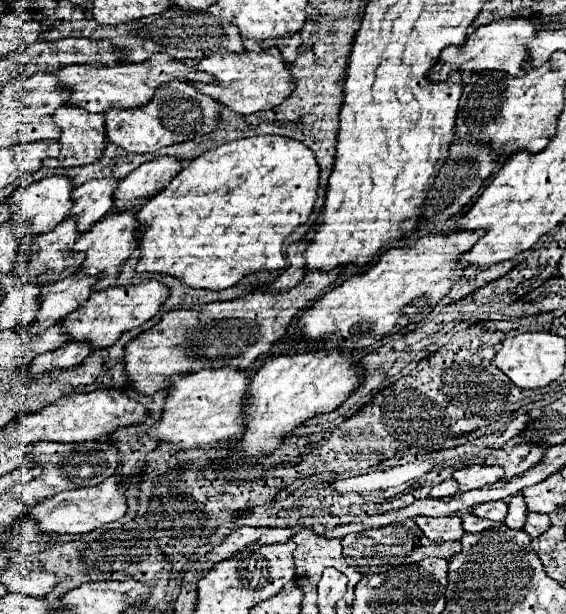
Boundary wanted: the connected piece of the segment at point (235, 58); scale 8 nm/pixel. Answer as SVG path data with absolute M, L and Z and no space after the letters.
M270 47L262 53L252 53L252 51L226 53L226 55L214 53L198 61L196 69L210 73L214 77L214 83L190 83L190 85L194 85L200 93L210 95L220 105L226 105L242 115L276 107L292 93L292 75L288 73L288 65L282 61L280 51L276 47Z

